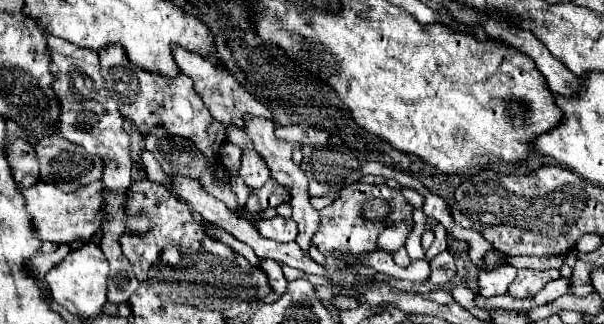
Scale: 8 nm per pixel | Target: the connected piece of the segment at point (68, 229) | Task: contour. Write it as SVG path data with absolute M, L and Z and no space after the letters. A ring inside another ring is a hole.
M39 182L37 186L23 188L23 196L27 200L27 212L31 214L31 220L37 228L37 238L43 242L55 242L55 244L71 244L73 240L93 240L101 234L101 230L109 224L113 218L103 210L103 182L93 182L87 186L81 186L77 192L61 192L51 182Z

